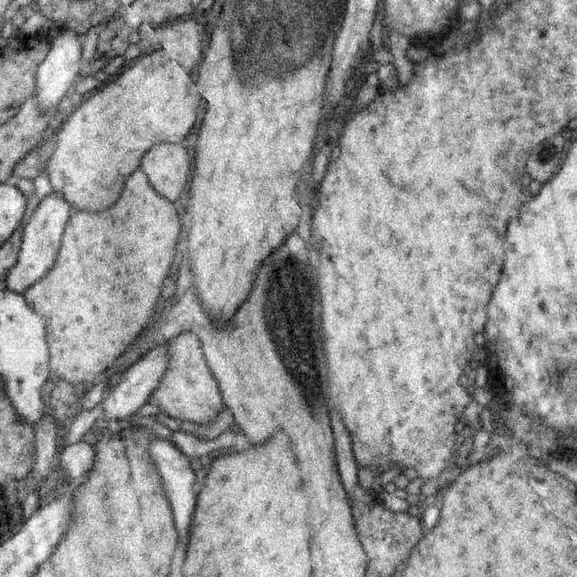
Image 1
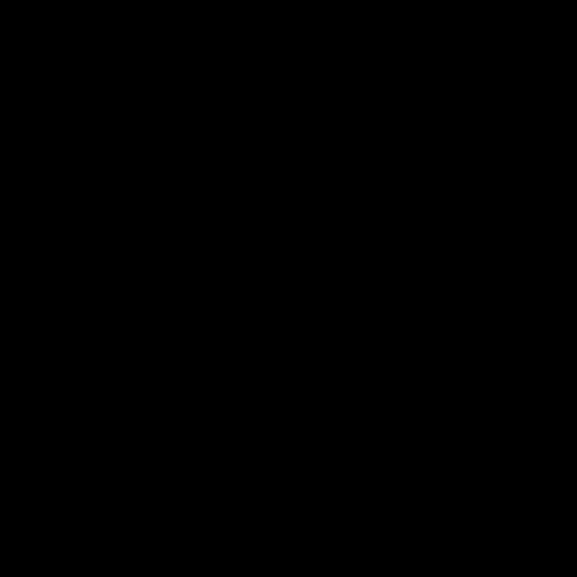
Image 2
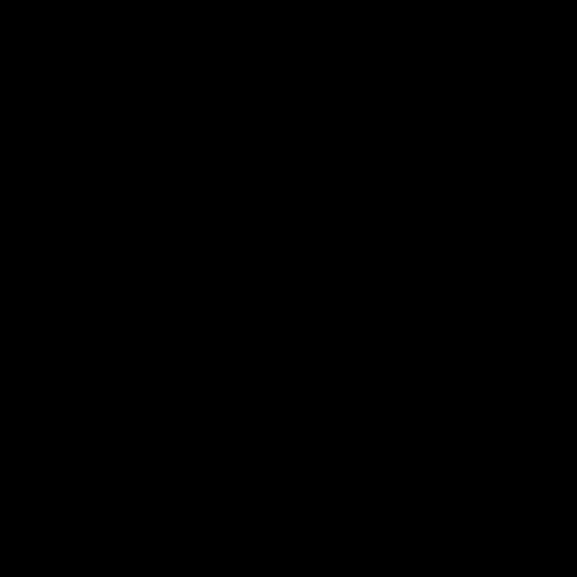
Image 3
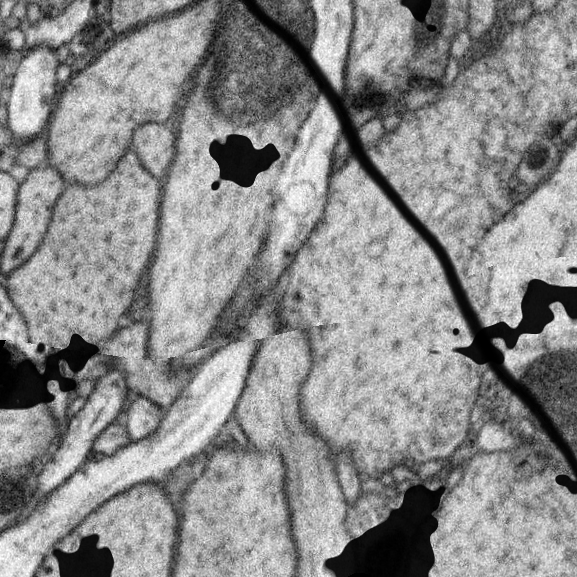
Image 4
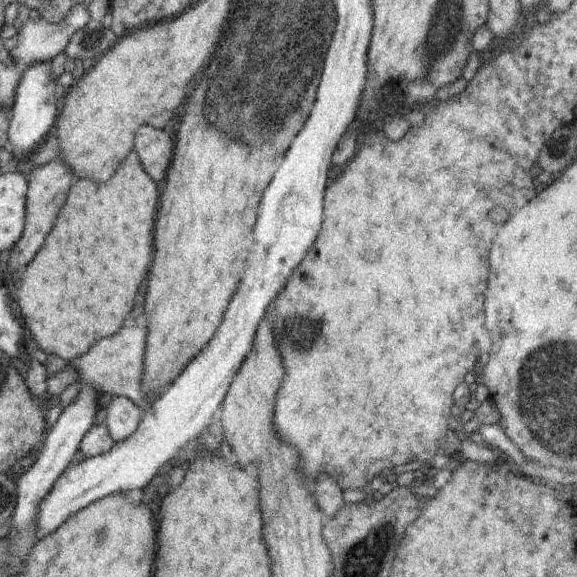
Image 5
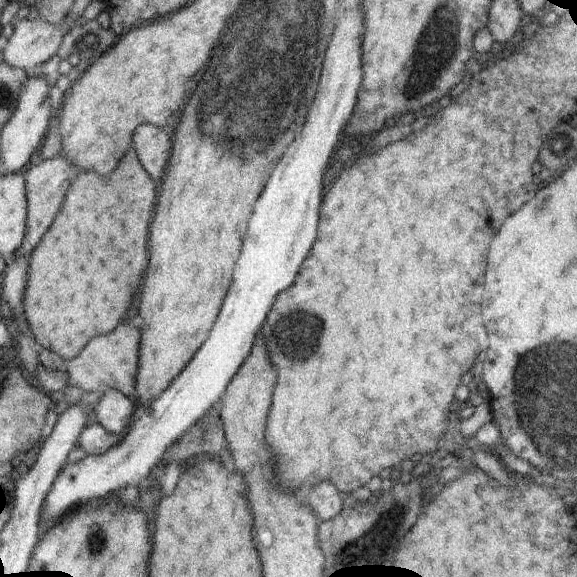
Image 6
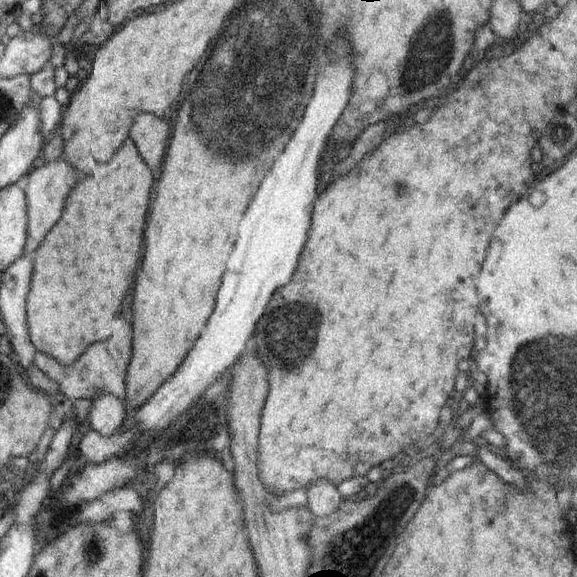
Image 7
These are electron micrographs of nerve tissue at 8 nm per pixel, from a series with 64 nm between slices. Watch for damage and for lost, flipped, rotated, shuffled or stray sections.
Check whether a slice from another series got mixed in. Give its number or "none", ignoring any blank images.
none

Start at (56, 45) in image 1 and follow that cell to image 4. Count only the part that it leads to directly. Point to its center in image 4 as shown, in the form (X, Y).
(31, 99)

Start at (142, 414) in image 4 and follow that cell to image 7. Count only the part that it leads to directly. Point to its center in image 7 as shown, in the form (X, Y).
(107, 414)

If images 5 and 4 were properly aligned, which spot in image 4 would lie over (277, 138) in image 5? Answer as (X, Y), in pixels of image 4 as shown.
(280, 129)

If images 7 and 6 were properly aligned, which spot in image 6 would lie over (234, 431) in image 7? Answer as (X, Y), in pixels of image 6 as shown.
(235, 439)

